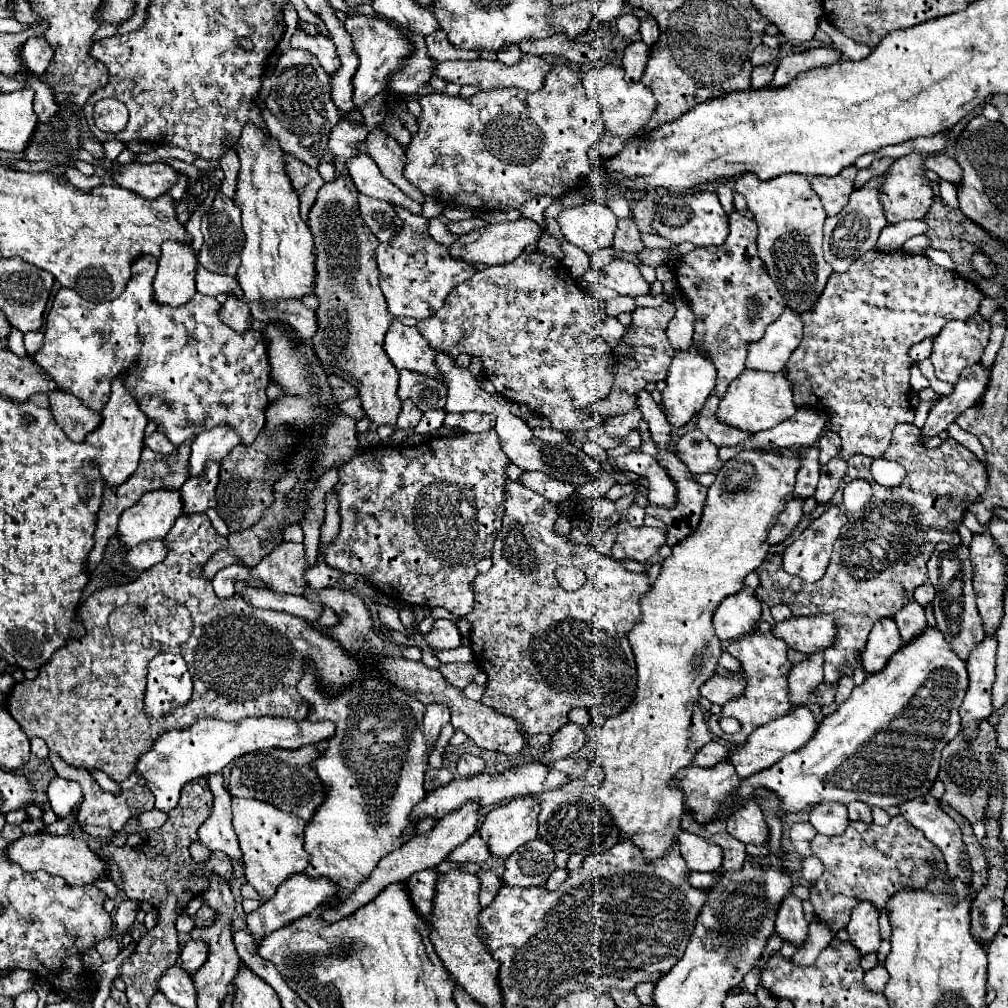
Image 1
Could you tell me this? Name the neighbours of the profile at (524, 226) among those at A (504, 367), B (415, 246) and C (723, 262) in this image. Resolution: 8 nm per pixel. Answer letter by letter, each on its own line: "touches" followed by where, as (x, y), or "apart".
A: touches (505, 262)
B: touches (461, 257)
C: apart

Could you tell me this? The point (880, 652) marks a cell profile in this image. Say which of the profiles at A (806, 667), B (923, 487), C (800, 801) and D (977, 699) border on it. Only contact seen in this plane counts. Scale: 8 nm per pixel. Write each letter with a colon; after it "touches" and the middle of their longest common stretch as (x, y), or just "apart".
A: apart
B: touches (868, 635)
C: touches (887, 661)
D: apart

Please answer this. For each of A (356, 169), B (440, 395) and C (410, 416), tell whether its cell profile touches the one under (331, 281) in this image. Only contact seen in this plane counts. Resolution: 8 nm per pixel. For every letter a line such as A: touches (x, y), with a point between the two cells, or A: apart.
A: touches (353, 182)
B: touches (397, 387)
C: touches (398, 413)

